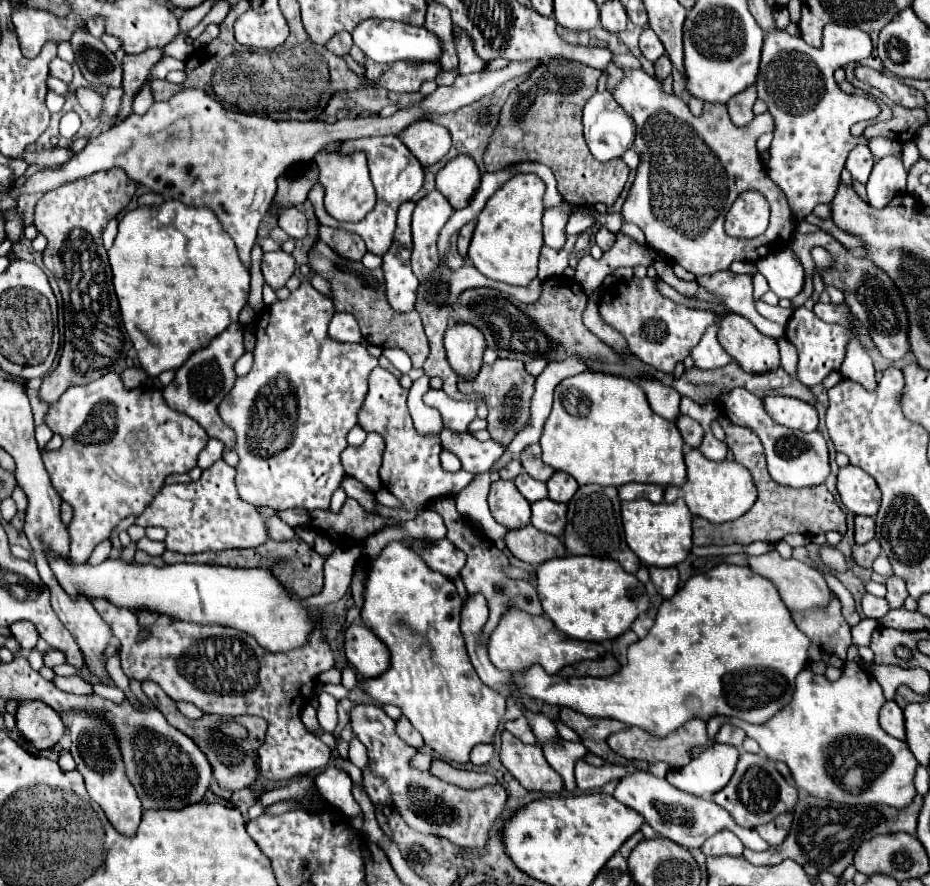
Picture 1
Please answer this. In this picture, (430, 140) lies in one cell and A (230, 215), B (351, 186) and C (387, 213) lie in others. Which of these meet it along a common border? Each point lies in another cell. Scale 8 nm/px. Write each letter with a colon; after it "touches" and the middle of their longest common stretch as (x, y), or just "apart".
A: touches (410, 123)
B: apart
C: touches (410, 151)

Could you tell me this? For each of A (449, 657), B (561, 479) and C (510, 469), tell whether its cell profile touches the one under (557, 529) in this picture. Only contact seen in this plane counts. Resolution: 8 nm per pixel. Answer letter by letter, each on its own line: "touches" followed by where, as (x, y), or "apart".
A: apart
B: touches (556, 501)
C: apart

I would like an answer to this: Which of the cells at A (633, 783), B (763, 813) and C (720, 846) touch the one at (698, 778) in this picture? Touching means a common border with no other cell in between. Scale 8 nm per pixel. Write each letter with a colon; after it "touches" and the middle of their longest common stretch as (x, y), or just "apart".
A: touches (684, 790)
B: touches (731, 777)
C: apart

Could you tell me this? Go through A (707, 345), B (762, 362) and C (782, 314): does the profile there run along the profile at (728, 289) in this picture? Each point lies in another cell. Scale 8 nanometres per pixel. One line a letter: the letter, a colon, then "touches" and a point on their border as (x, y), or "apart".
A: apart
B: touches (752, 323)
C: touches (766, 317)

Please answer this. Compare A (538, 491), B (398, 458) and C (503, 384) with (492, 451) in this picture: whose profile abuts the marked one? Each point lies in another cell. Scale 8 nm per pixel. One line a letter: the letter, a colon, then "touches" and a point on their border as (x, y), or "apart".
A: apart
B: touches (467, 471)
C: touches (498, 443)

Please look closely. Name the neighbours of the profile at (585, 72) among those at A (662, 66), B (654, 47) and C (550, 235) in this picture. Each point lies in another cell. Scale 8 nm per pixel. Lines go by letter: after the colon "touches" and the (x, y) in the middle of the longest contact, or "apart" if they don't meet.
A: apart
B: apart
C: touches (570, 203)

